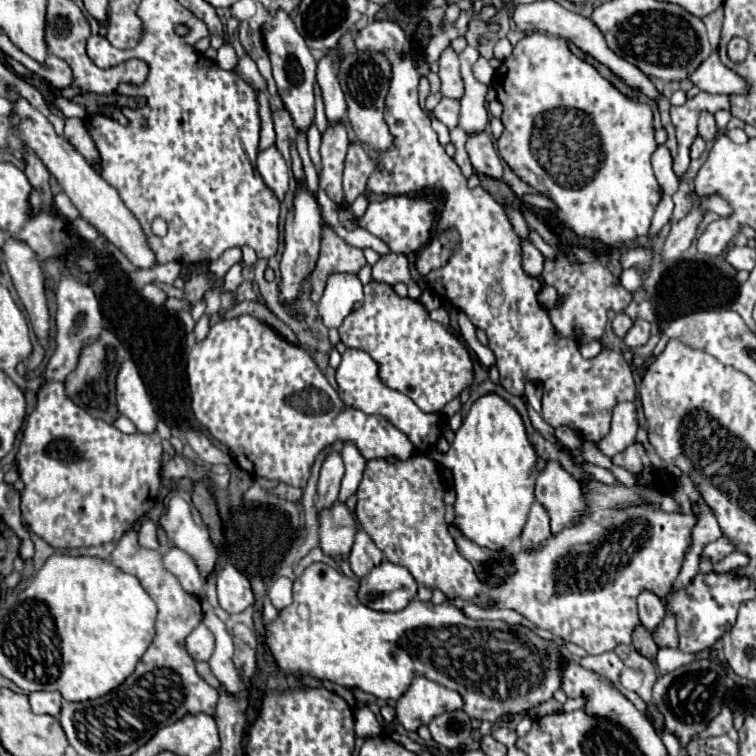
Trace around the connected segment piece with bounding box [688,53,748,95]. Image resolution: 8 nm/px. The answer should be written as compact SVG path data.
M712 53L706 61L702 61L688 79L706 93L748 93L748 83L742 77L736 77L732 69L724 67L718 59L718 53Z

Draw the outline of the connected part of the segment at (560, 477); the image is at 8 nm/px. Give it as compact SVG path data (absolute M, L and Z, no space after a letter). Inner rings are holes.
M546 461L544 471L538 475L536 501L546 507L554 535L584 515L580 483L558 461Z

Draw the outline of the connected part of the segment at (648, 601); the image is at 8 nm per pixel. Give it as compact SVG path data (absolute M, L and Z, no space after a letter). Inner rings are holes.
M642 593L638 597L638 613L640 613L642 625L650 633L654 633L654 629L660 627L662 619L666 615L666 607L662 605L662 601L654 593Z

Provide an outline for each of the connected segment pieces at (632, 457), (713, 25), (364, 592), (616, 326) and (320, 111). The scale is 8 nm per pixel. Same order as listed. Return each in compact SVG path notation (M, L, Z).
M640 443L630 445L628 449L624 449L622 453L618 453L616 457L612 457L614 465L626 467L630 473L640 473L642 471L642 455L644 455L644 447Z
M720 5L720 9L716 9L714 13L710 13L710 15L706 15L706 17L702 19L702 21L704 21L704 25L706 25L706 29L708 29L708 39L710 39L710 45L712 45L712 49L714 49L714 51L716 51L716 45L718 45L718 41L720 41L722 19L724 19L722 5Z
M382 561L360 581L358 597L376 611L400 611L416 597L416 581L402 565Z
M618 313L618 315L614 317L614 321L612 321L612 329L614 329L614 333L616 333L618 337L624 337L624 335L630 331L632 325L634 325L634 319L628 317L626 313Z
M316 87L316 127L320 131L320 135L326 131L328 127L328 121L326 121L326 115L324 115L324 103L322 103L322 95L320 95L320 89Z

